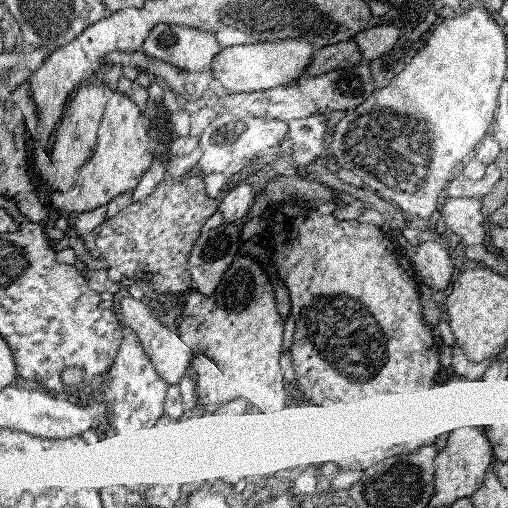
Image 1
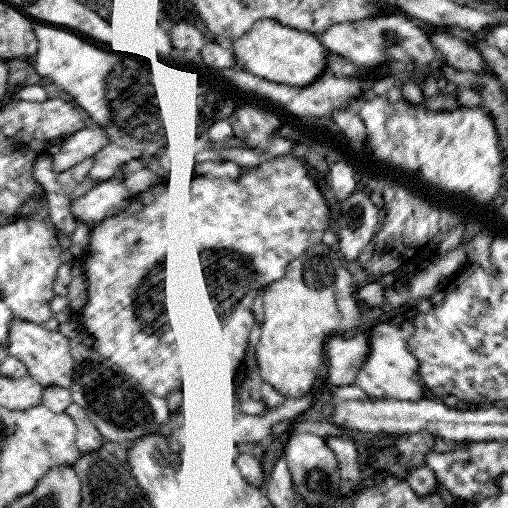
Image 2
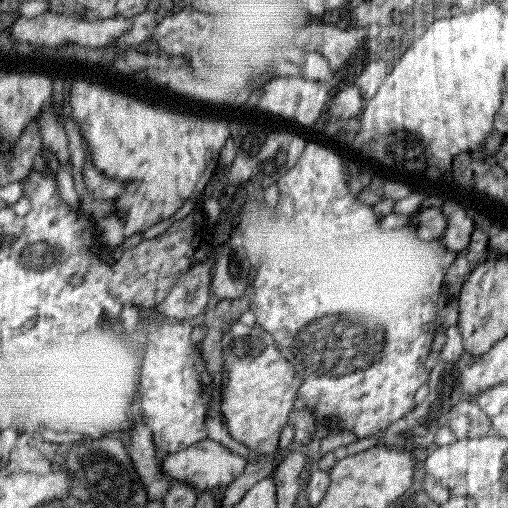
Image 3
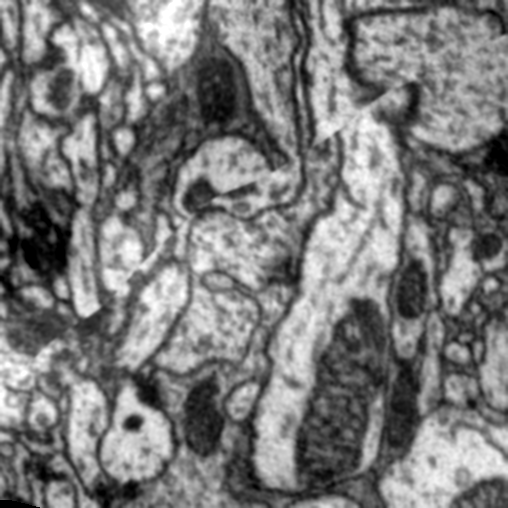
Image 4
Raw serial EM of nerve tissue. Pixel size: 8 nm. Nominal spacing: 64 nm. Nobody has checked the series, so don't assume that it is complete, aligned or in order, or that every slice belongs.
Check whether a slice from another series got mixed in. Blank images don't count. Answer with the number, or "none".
4

